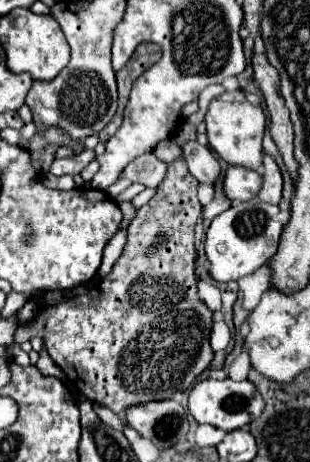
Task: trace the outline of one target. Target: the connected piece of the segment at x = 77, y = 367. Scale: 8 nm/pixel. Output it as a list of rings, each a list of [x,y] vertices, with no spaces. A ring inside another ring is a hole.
[[[184,160],[170,162],[168,174],[158,186],[158,194],[150,204],[142,206],[130,222],[126,248],[112,272],[98,288],[88,290],[84,296],[64,300],[54,308],[38,312],[32,324],[22,328],[20,340],[16,342],[20,344],[32,336],[40,336],[48,346],[50,358],[64,370],[80,394],[94,404],[110,408],[118,416],[122,416],[128,406],[172,398],[176,388],[178,392],[188,390],[196,376],[200,376],[212,362],[210,326],[214,312],[200,300],[198,278],[194,272],[194,234],[200,216],[202,204],[198,200],[196,178],[192,178]]]

